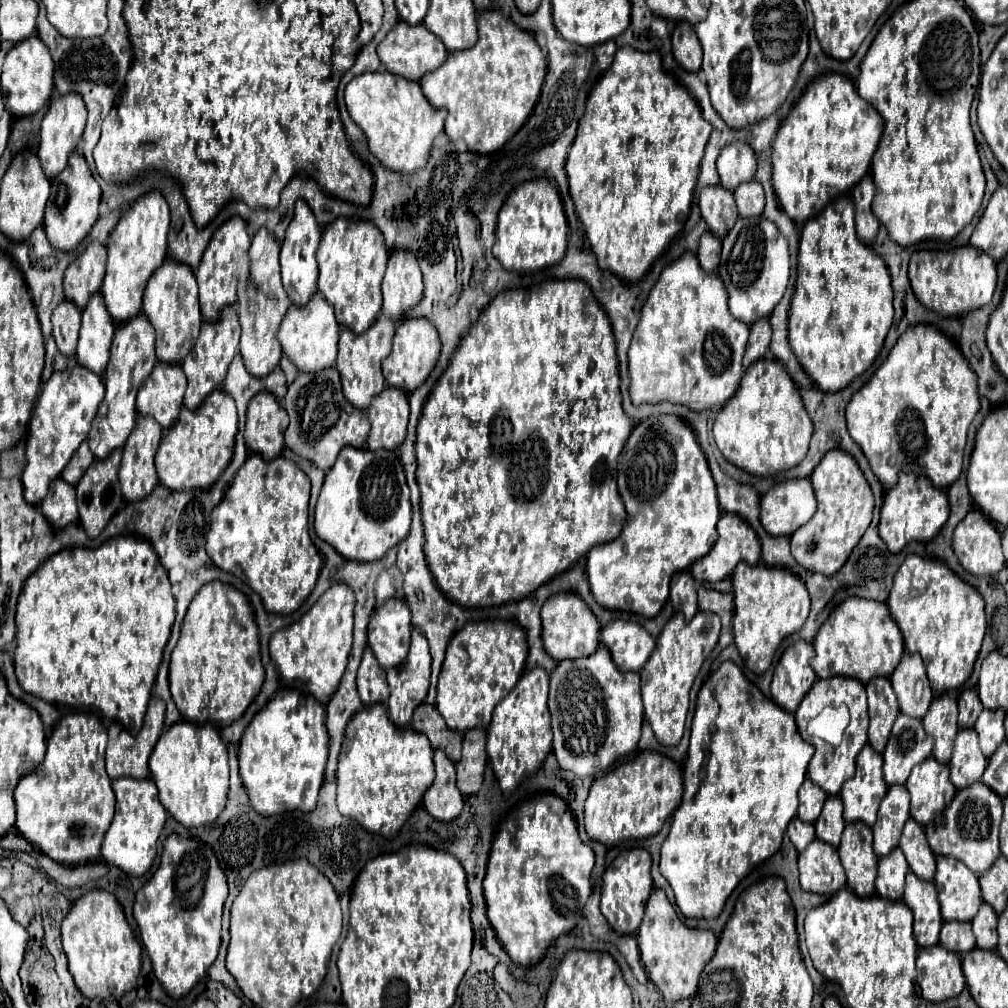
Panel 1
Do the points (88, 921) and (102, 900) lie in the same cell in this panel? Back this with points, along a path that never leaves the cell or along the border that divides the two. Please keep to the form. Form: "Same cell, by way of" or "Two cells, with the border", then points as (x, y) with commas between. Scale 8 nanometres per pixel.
Same cell, by way of (100, 913)

